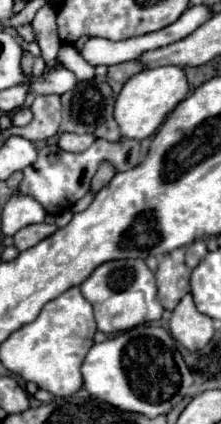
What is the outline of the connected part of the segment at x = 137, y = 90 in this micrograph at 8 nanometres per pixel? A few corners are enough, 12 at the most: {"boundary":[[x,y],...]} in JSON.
{"boundary":[[177,65],[123,85],[113,117],[121,135],[151,137],[189,93]]}

